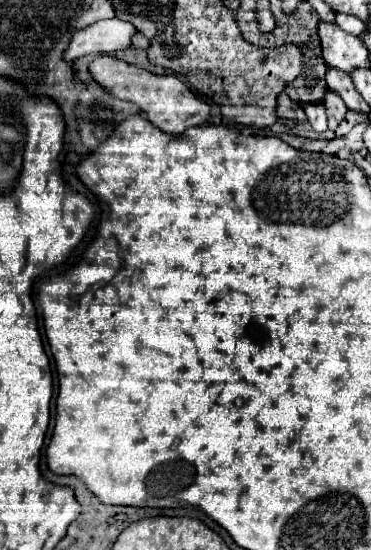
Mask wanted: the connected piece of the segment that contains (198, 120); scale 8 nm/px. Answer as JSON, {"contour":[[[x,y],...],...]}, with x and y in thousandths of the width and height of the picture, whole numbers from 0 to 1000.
{"contour":[[[307,102],[259,105],[243,116],[243,131],[264,153],[296,164],[302,175],[361,185],[367,193],[377,193],[377,200],[394,207],[394,215],[410,225],[420,225],[437,240],[453,240],[464,247],[480,247],[518,229],[544,229],[566,215],[566,189],[550,185],[544,178],[528,178],[512,164],[485,164],[496,156],[480,156],[480,153],[496,153],[496,149],[485,149],[474,138],[420,138],[388,124],[356,120]]]}

